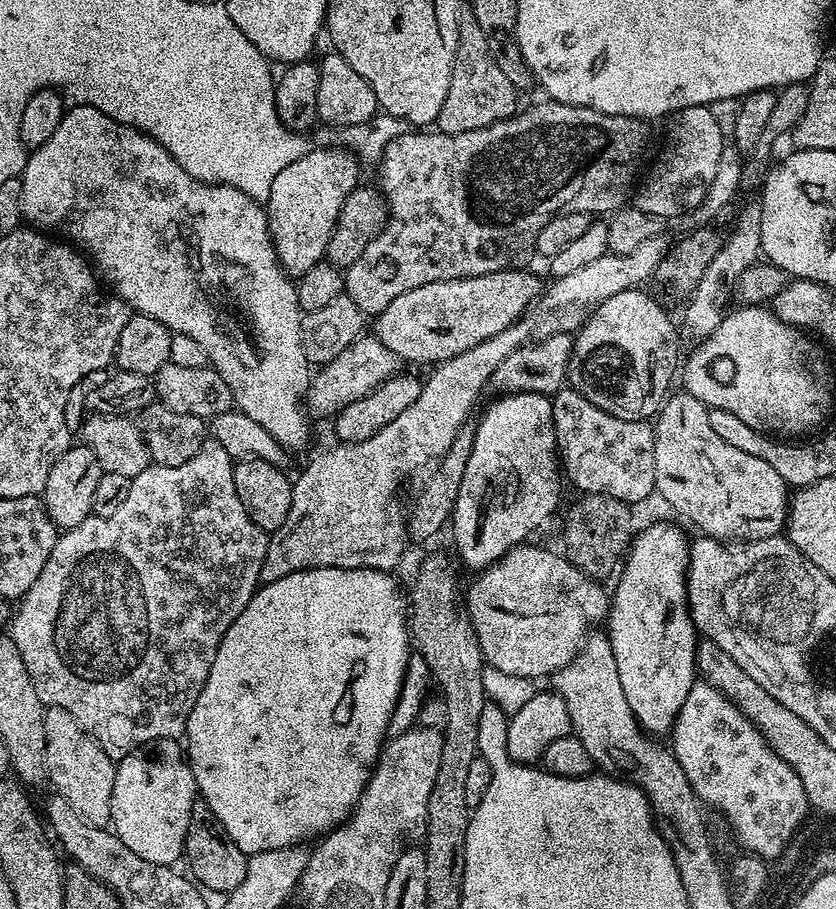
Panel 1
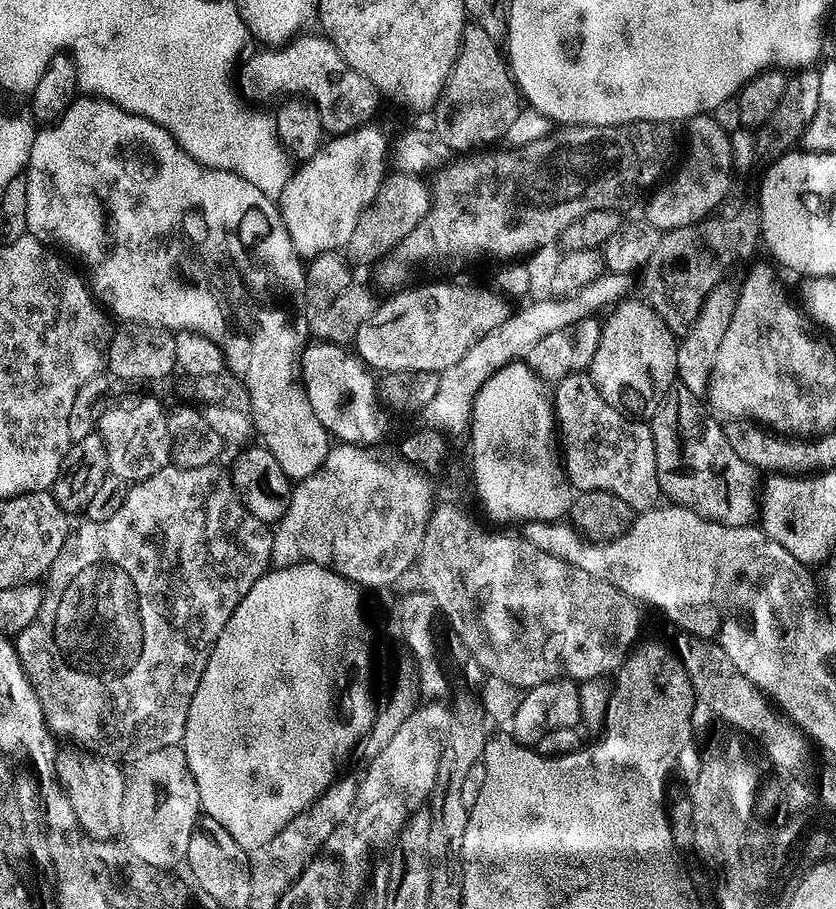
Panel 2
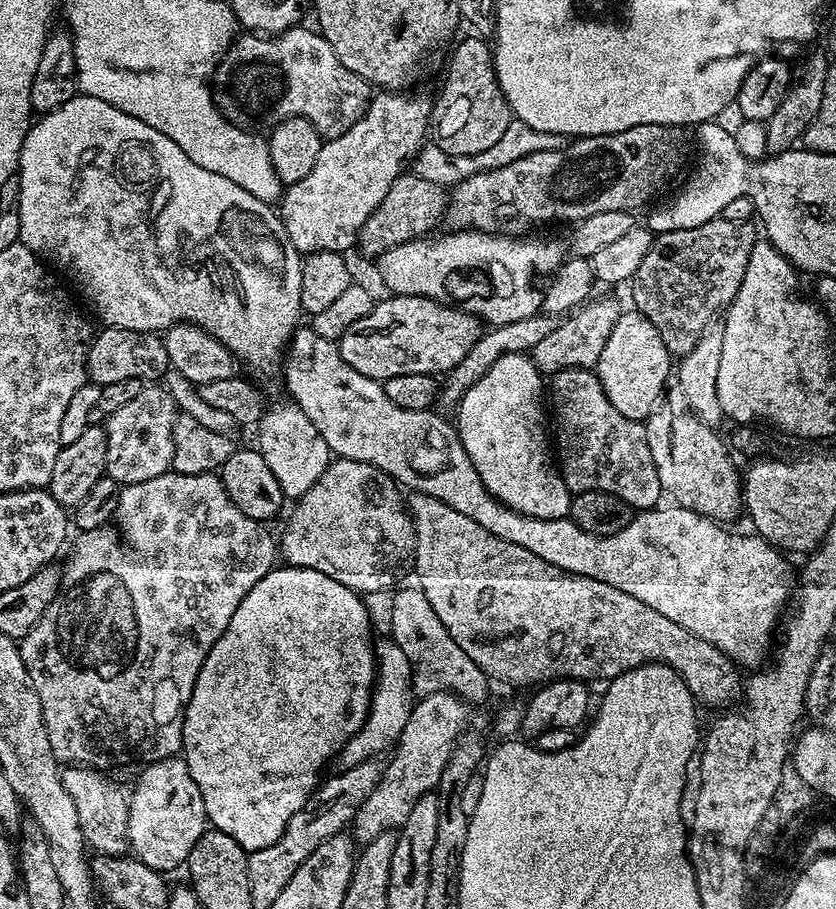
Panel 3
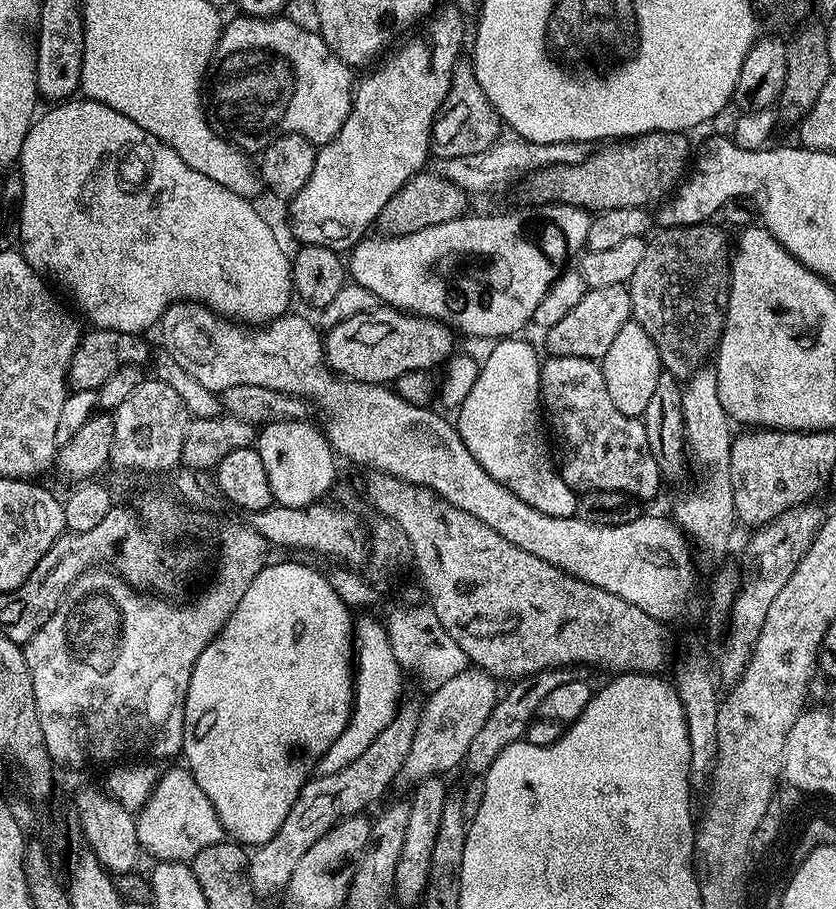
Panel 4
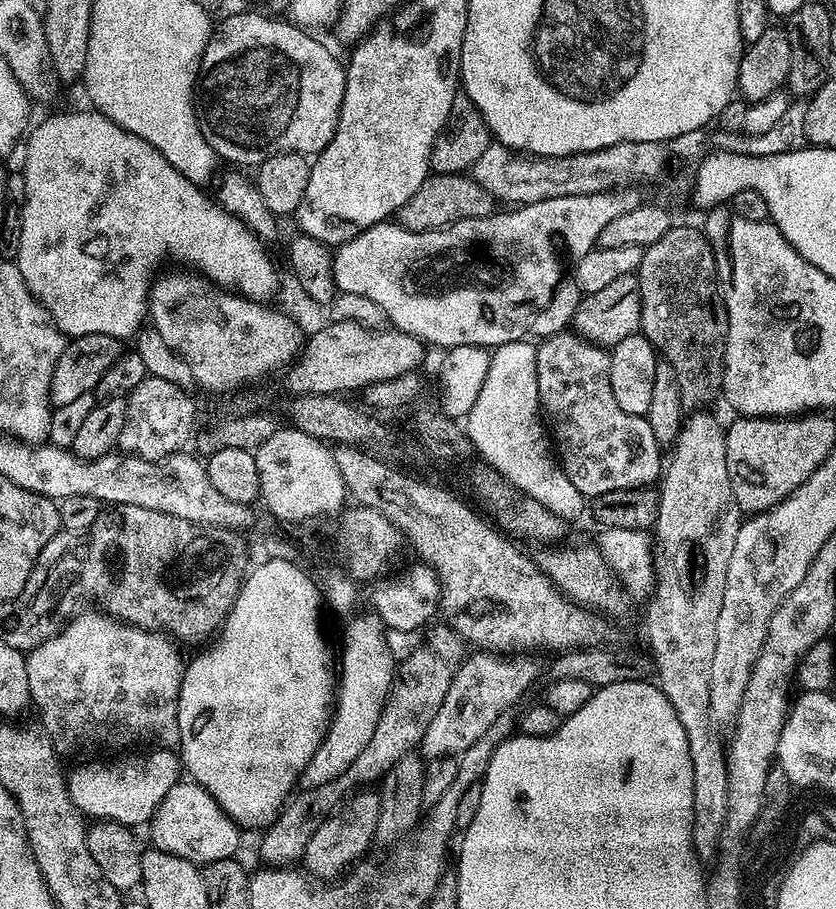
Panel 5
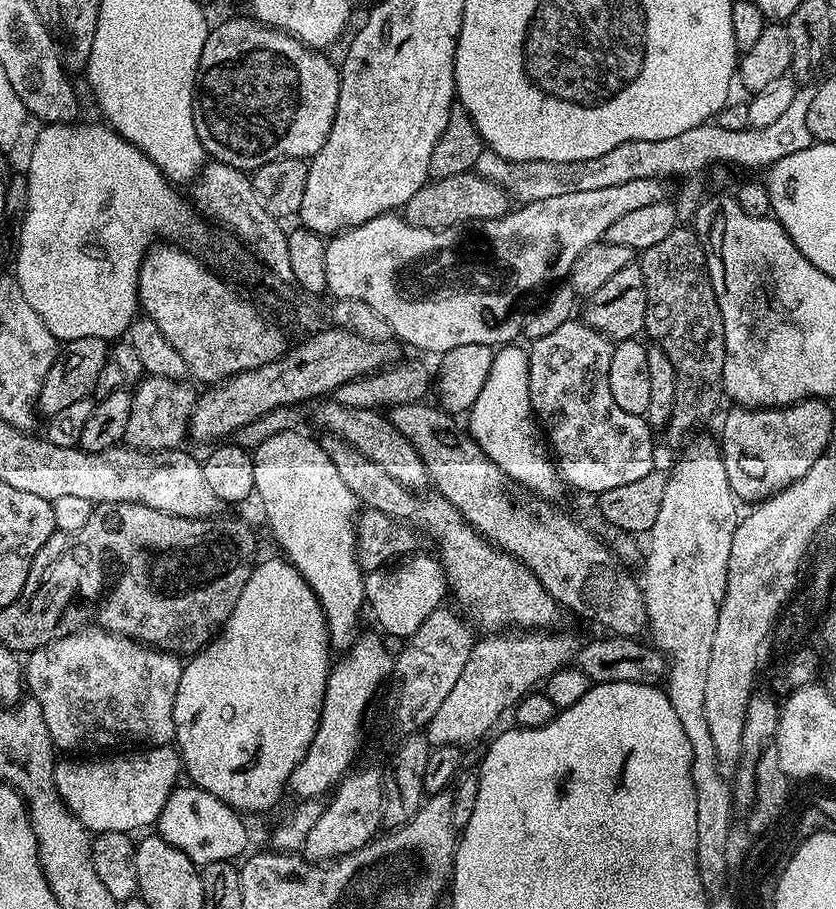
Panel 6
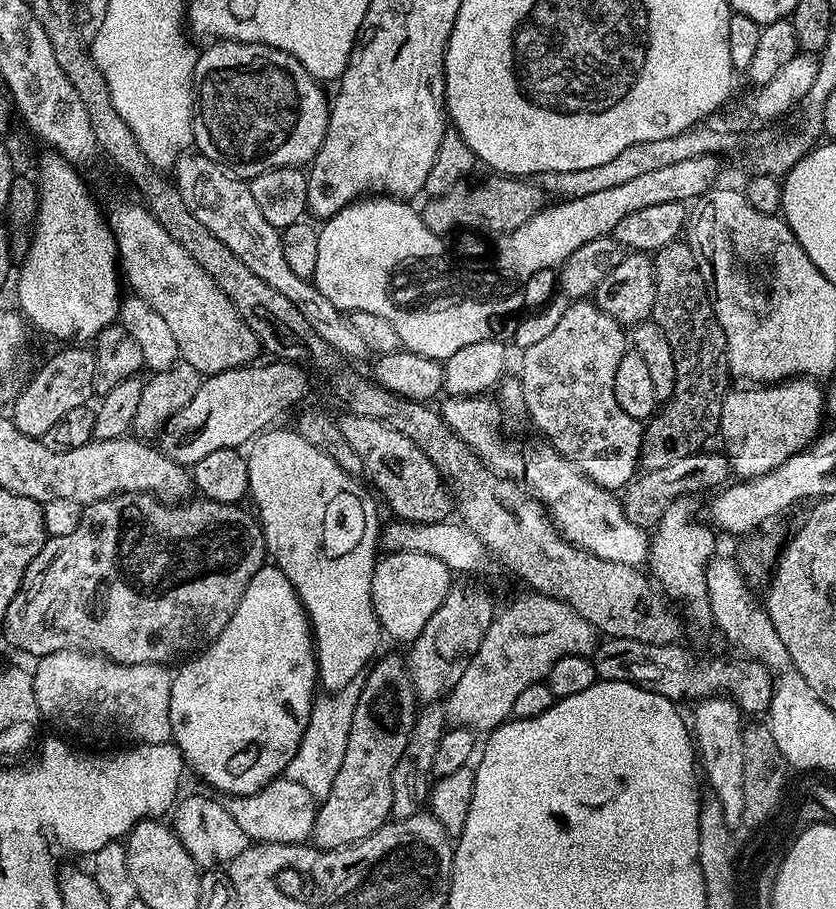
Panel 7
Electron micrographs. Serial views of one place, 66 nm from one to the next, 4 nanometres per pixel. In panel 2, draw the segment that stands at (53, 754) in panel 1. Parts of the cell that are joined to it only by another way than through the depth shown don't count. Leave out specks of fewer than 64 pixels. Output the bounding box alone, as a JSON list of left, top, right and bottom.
[56,747,124,840]

